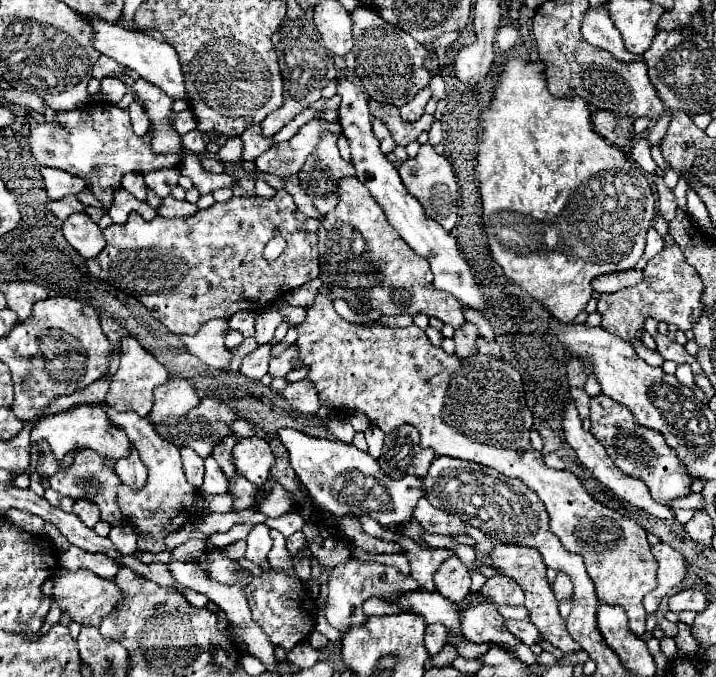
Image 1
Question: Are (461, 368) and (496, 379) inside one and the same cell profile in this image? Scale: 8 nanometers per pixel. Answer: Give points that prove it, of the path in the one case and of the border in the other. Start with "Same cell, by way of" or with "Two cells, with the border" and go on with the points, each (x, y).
Same cell, by way of (491, 382)

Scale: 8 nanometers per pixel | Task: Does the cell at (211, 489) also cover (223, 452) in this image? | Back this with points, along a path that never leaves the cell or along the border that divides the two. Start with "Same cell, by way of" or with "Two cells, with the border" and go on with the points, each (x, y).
Two cells, with the border (212, 456), (218, 462), (218, 465), (220, 465), (220, 467), (222, 468), (224, 475), (228, 478), (228, 481), (230, 483)

